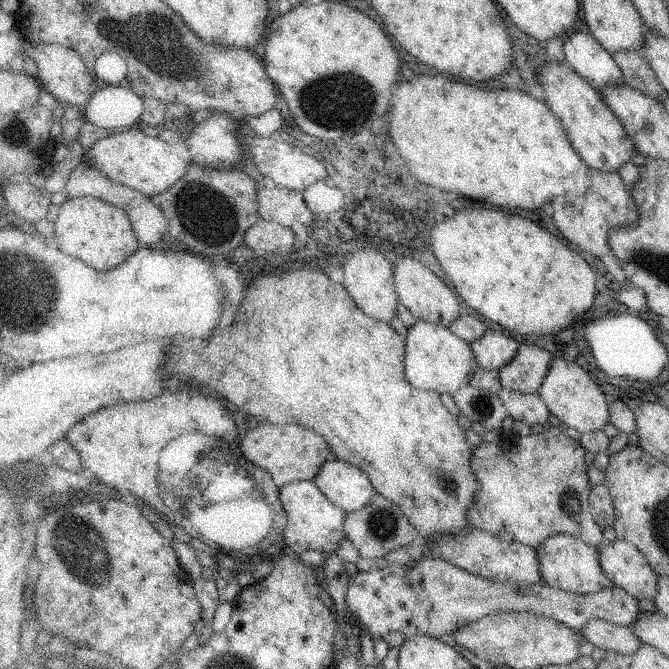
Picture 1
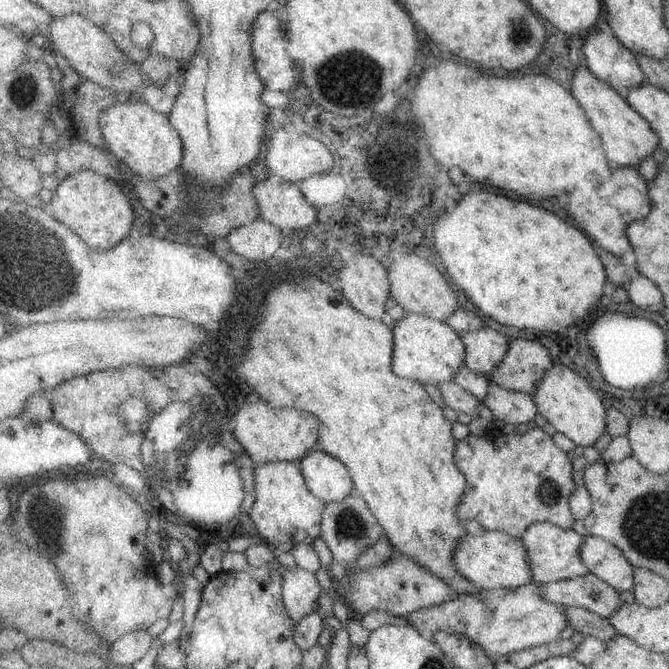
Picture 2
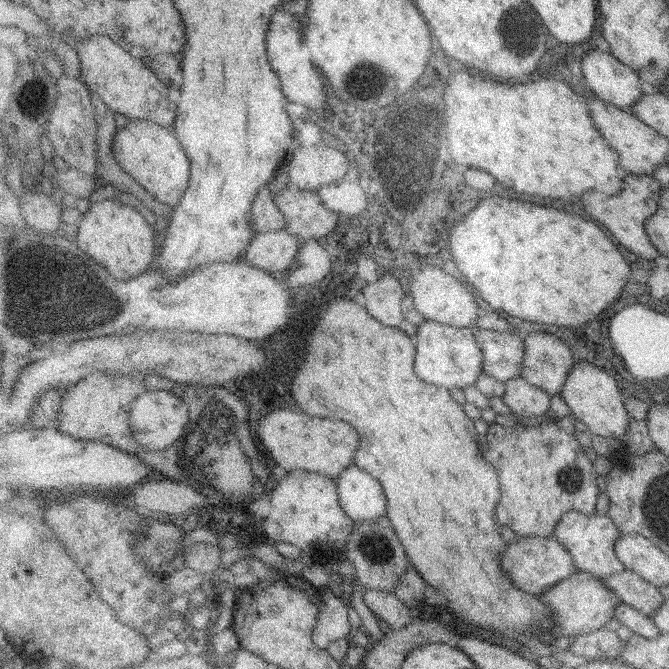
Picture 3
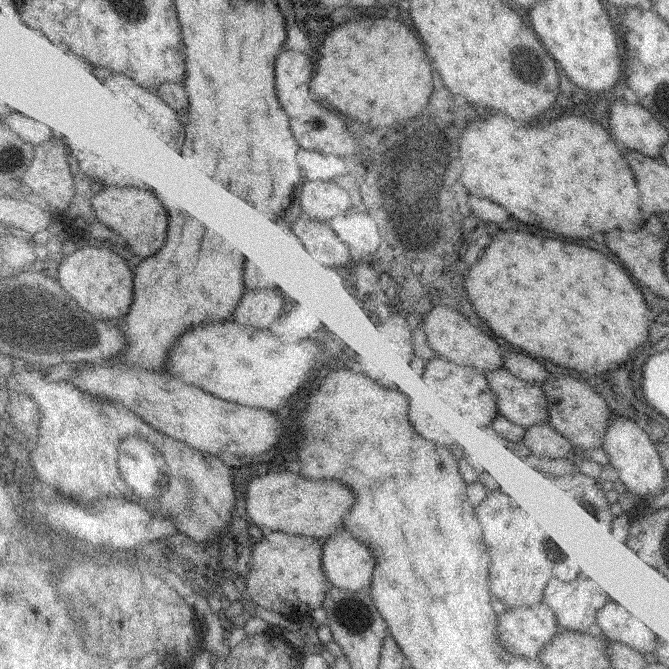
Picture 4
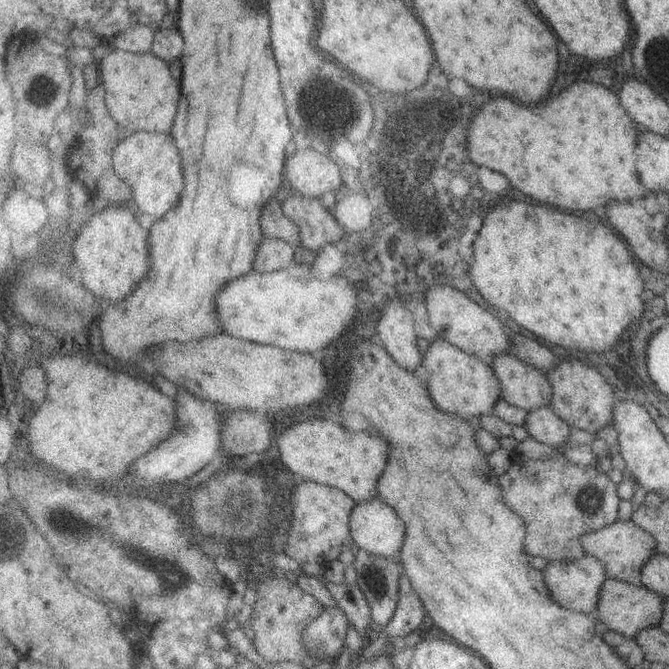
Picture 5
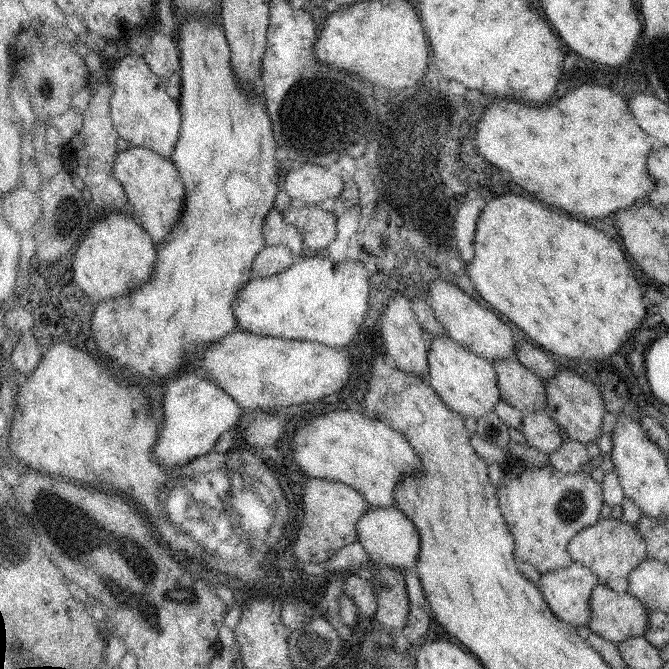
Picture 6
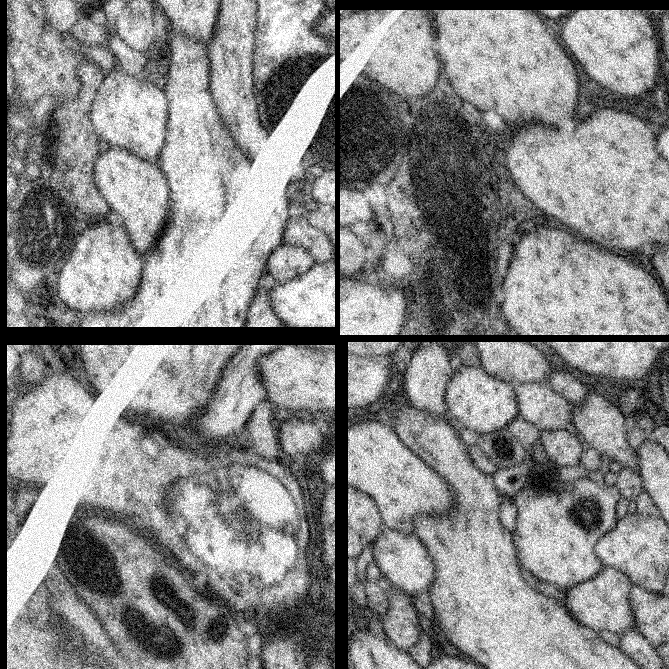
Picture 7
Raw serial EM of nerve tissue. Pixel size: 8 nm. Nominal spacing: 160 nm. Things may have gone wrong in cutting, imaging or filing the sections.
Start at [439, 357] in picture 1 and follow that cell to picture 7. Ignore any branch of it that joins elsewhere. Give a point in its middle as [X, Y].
[490, 405]

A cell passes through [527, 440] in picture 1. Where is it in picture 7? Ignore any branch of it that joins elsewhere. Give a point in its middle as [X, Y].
[558, 526]

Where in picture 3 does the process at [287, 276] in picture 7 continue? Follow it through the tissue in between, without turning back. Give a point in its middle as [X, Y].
[276, 253]

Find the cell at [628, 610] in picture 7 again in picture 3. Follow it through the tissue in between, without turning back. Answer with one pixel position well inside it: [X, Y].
[537, 565]

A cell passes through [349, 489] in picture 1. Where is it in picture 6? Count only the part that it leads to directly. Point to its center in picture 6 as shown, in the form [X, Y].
[391, 537]

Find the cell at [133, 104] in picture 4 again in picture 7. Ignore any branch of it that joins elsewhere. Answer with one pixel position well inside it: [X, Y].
[130, 113]

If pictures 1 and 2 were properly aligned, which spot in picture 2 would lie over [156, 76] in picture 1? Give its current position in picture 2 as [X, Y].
[159, 33]

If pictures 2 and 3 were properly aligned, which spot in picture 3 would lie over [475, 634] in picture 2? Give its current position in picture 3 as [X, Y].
[503, 637]

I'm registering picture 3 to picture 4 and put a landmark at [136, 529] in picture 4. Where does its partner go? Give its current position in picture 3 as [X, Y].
[146, 471]

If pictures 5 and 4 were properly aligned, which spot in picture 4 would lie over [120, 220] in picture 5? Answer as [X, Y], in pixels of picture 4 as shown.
[106, 264]

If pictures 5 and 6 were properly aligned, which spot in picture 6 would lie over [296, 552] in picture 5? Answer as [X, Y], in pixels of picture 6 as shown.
[293, 552]

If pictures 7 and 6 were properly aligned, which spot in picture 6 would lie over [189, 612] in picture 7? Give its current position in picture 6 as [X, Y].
[162, 601]

